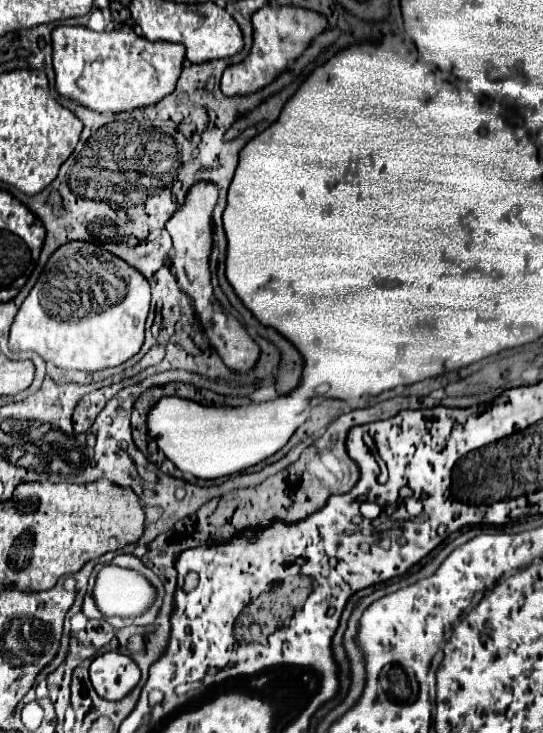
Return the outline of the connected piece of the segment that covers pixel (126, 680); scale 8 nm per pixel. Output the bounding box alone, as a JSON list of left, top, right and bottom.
[90,652,140,702]

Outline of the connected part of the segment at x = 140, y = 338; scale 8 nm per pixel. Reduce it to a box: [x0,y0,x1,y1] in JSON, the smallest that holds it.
[10,242,150,370]

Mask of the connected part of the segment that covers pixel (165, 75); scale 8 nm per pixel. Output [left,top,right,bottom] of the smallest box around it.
[52,24,184,112]

